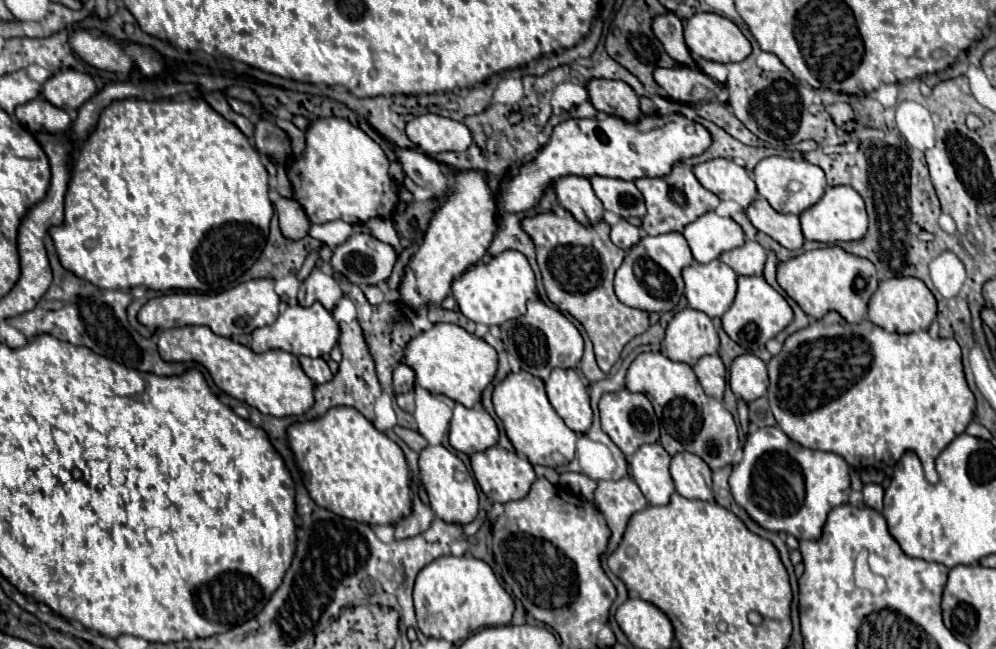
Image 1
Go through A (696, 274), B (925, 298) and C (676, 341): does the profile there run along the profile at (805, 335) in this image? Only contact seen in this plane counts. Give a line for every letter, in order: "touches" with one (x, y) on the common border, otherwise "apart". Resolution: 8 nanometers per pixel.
A: apart
B: touches (893, 332)
C: apart

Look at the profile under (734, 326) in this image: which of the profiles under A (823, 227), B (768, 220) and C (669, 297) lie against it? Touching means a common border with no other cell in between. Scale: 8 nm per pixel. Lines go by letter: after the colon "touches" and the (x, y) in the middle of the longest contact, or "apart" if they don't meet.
A: apart
B: apart
C: apart

